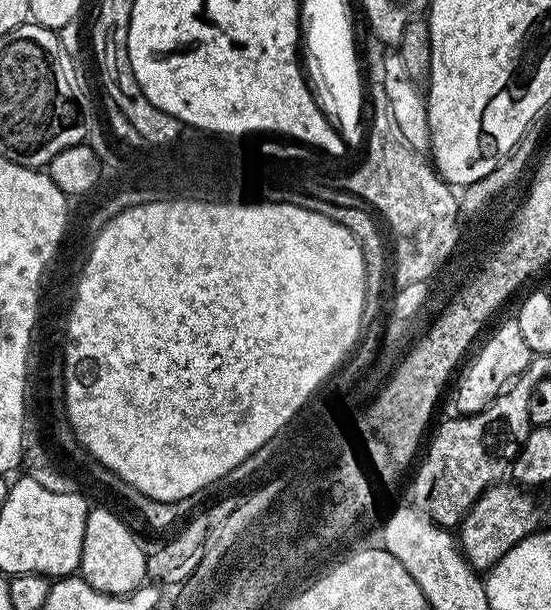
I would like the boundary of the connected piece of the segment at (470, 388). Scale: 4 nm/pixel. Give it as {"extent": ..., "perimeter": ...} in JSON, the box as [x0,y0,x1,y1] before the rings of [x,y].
{"extent":[455,320,533,415],"perimeter":[[[507,320],[501,323],[491,335],[489,334],[486,335],[487,343],[483,347],[480,345],[474,351],[475,359],[473,354],[470,361],[466,363],[467,371],[465,366],[462,371],[463,379],[455,390],[455,406],[459,409],[456,411],[460,415],[481,413],[498,394],[502,394],[508,386],[512,385],[519,374],[525,372],[525,368],[529,368],[531,363],[533,357],[531,349],[521,337],[521,328],[517,328],[515,321]]]}

